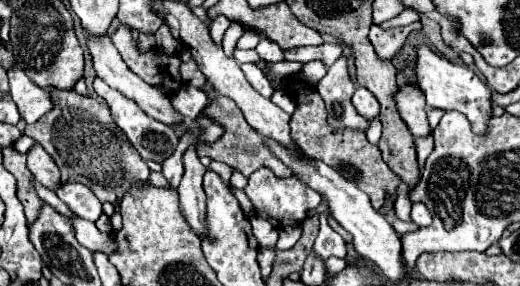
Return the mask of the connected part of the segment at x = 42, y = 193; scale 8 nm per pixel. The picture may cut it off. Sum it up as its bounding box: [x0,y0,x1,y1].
[32,181,74,219]

